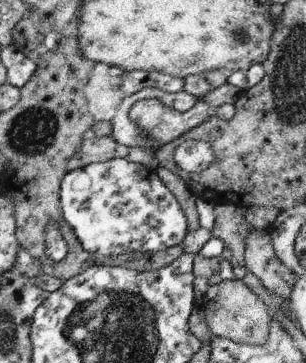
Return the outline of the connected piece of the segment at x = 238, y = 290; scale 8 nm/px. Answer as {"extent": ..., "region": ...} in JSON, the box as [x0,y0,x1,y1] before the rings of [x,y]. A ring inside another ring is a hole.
{"extent":[201,280,271,347],"region":[[[223,280],[218,285],[212,285],[201,299],[208,330],[214,336],[230,339],[238,345],[253,345],[260,347],[270,337],[271,311],[258,295],[244,284],[243,280]]]}

